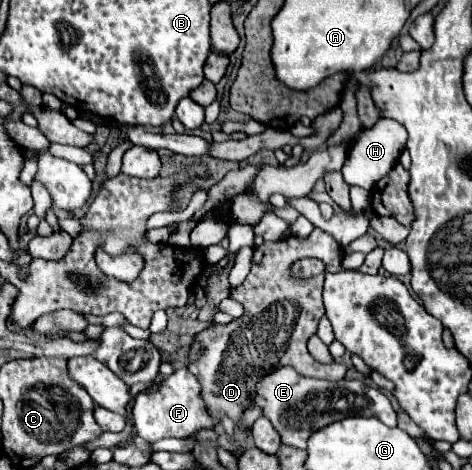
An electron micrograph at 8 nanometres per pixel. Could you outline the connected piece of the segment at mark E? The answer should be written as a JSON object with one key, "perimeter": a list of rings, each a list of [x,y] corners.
{"perimeter":[[[280,367],[278,371],[266,375],[256,387],[256,391],[258,397],[254,405],[260,405],[264,409],[264,417],[272,421],[272,425],[282,437],[282,443],[298,449],[306,449],[310,433],[344,417],[378,417],[388,427],[396,427],[398,423],[390,399],[380,389],[370,387],[362,381],[330,383],[322,379],[306,379],[292,367]]]}

